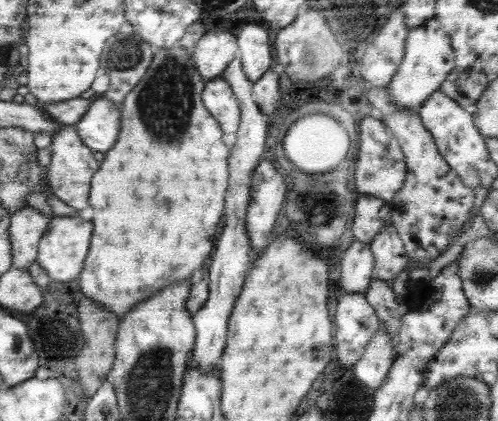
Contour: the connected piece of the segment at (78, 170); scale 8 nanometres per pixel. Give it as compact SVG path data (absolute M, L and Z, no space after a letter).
M65 125L61 131L51 136L51 139L51 145L48 147L51 152L51 164L48 166L51 194L69 207L81 211L89 206L90 182L101 163L97 163L94 151L81 141L75 125Z

